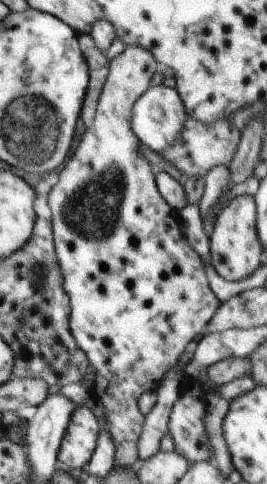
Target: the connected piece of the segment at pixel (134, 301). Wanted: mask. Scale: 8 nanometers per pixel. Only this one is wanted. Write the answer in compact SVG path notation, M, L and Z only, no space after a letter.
M126 46L126 49L117 58L109 62L109 72L97 103L95 118L86 127L74 155L68 159L66 167L62 169L58 177L58 183L52 186L48 195L48 205L54 219L52 225L55 251L63 273L63 288L70 300L69 328L80 349L88 356L92 369L96 371L96 380L91 394L107 411L107 419L102 423L102 427L110 435L110 441L115 445L114 468L132 468L139 463L137 443L143 430L145 415L140 411L138 398L143 393L159 387L163 376L178 364L178 359L186 349L186 345L196 339L198 335L204 335L206 324L212 319L221 304L216 294L210 289L203 261L193 247L188 245L183 235L177 212L166 203L158 191L153 165L140 152L141 141L131 126L132 108L136 100L152 86L152 76L156 75L156 63L154 56L142 46Z

